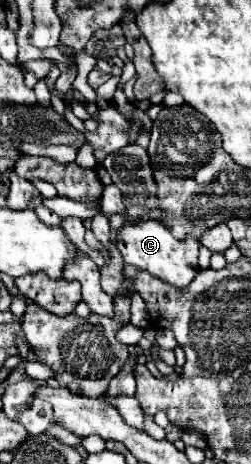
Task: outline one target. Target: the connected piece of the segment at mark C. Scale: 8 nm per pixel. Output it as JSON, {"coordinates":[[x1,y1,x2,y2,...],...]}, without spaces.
{"coordinates":[[143,219,133,225,123,225,119,229,115,245,117,245,119,253,123,255,125,265,135,265,139,269,145,269,151,275,161,277,163,281,167,281,175,287,187,287,193,281,195,273,199,271,199,267,197,267,199,241,195,237,187,237,187,239,173,237,171,229,165,227,157,219]]}

